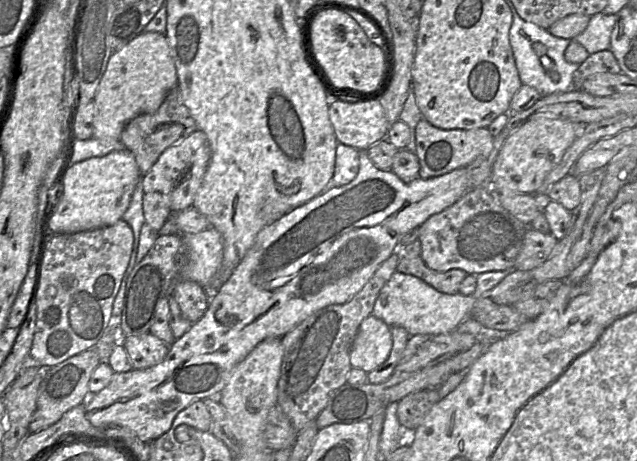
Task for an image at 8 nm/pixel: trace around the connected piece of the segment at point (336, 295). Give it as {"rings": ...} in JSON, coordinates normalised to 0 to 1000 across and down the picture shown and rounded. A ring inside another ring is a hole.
{"rings":[[[564,328],[564,371],[560,382],[549,397],[534,406],[513,408],[509,416],[452,460],[429,486],[414,492],[405,505],[397,534],[389,542],[378,568],[367,584],[361,603],[344,625],[344,629],[328,640],[330,651],[327,670],[320,685],[309,698],[303,701],[294,720],[267,748],[265,764],[257,781],[253,787],[229,800],[207,800],[190,809],[179,807],[170,837],[151,855],[143,855],[133,870],[132,883],[135,907],[148,926],[192,926],[203,931],[220,957],[226,961],[243,957],[264,937],[279,896],[294,885],[303,872],[320,868],[323,863],[339,863],[342,868],[342,857],[355,835],[359,813],[367,796],[378,785],[403,746],[422,731],[440,733],[446,729],[482,688],[512,664],[540,659],[551,651],[581,607],[593,579],[609,562],[612,553],[626,542],[625,525],[634,508],[656,495],[675,469],[691,462],[710,447],[725,425],[743,410],[746,408],[743,408],[743,401],[739,399],[738,369],[732,362],[717,364],[697,380],[673,388],[655,384],[637,397],[614,369],[597,369],[590,364],[579,345],[576,330]]]}

